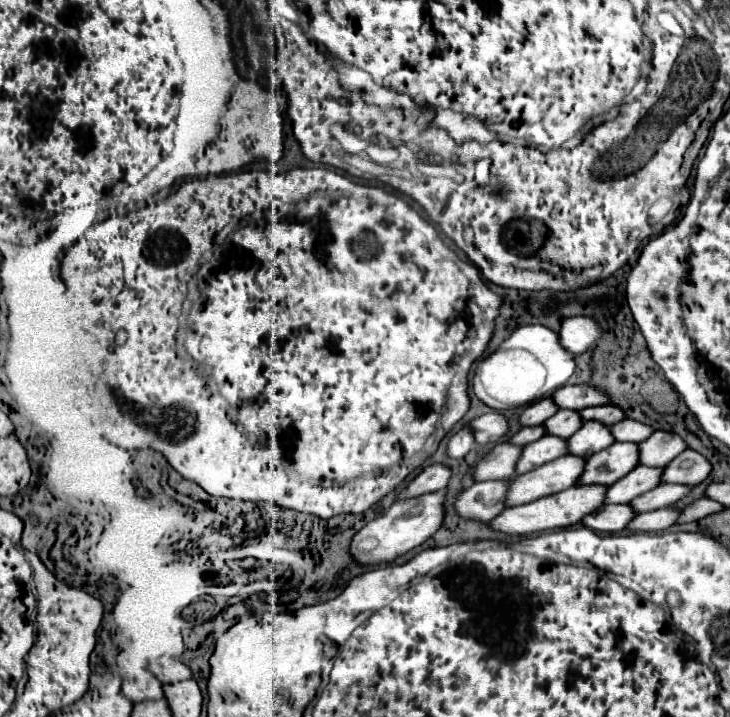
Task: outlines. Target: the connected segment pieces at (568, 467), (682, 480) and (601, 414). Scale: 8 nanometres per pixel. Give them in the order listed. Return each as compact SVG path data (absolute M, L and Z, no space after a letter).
M559 456L531 472L513 476L509 480L505 506L519 506L543 496L563 492L577 484L577 478L583 474L585 458L579 456Z
M685 450L681 452L671 464L663 468L661 482L663 484L701 484L711 472L711 464L705 456L701 456L695 450Z
M595 406L595 408L583 408L579 410L579 416L583 420L595 420L595 422L601 422L605 426L613 426L617 424L619 420L625 418L623 410L617 408L617 406Z

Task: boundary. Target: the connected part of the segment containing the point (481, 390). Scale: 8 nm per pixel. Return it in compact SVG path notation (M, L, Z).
M521 326L487 358L477 362L471 386L475 396L493 410L533 404L565 386L575 372L573 354L559 346L557 332L545 326Z

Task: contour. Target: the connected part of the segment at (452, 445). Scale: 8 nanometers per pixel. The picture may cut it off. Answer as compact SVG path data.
M465 426L465 428L459 430L457 434L453 434L453 436L449 438L449 444L447 444L447 456L453 458L453 460L465 458L467 452L471 450L473 442L475 442L471 436L473 436L473 432L471 432L469 426Z

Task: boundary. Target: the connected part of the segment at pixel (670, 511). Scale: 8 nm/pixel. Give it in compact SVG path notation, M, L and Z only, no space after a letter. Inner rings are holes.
M659 508L659 510L635 516L635 520L627 524L627 528L633 532L661 532L661 530L671 528L677 516L679 516L677 508Z

